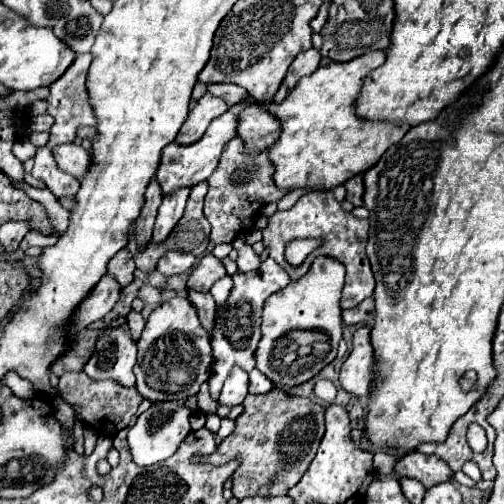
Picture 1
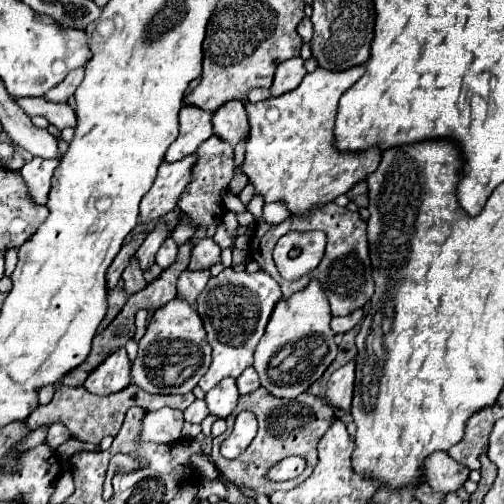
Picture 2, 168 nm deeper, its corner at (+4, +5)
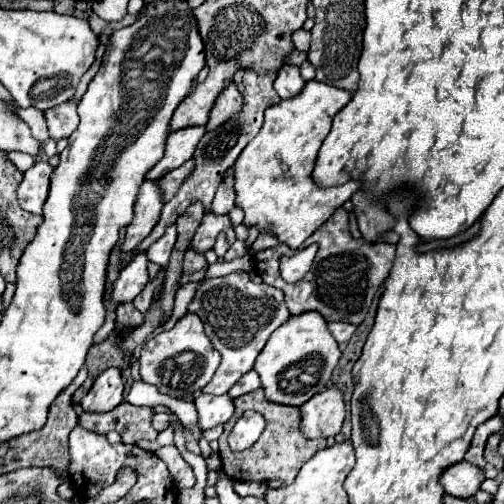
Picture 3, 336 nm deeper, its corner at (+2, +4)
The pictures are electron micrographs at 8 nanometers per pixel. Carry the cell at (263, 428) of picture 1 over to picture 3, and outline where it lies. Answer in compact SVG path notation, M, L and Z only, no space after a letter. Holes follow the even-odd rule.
M258 388L256 392L250 392L250 394L244 394L244 396L236 398L234 404L236 404L236 412L224 424L224 434L218 438L222 470L232 480L244 480L244 482L272 482L272 480L278 480L278 482L282 482L282 486L292 484L292 480L300 472L302 464L308 462L318 452L318 448L322 450L322 448L328 446L326 438L308 440L306 436L302 436L302 432L300 432L300 408L282 406L282 404L266 400L262 388ZM246 410L256 410L256 412L260 412L264 416L264 420L266 420L264 436L260 436L258 442L252 448L242 450L242 452L232 452L228 448L228 444L226 444L226 440L228 440L230 430L234 428L238 416L242 416Z

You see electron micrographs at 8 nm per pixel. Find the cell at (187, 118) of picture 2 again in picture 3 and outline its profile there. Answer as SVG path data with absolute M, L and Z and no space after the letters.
M188 126L172 132L166 140L164 160L160 160L146 178L160 178L170 170L178 168L180 164L188 162L188 158L192 158L192 152L196 152L196 144L200 142L200 136L204 136L204 132L206 126Z

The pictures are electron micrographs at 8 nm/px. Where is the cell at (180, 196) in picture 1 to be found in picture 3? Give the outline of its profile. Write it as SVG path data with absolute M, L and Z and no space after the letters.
M140 252L126 264L126 268L122 268L118 280L114 282L114 290L112 290L114 302L118 304L130 302L142 292L142 288L148 282L148 262L150 260L146 252Z

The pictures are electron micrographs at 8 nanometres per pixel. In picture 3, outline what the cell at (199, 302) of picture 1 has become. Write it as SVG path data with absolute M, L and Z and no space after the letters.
M188 248L186 256L184 256L184 274L194 274L206 266L208 266L206 258L202 254L196 254L192 248Z

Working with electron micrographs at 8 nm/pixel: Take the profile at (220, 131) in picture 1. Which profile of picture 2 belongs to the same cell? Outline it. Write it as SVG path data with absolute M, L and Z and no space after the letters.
M194 155L184 157L182 161L176 161L176 163L164 161L158 167L154 185L140 203L138 223L150 223L176 207L178 195L182 195L182 191L186 189L186 183L190 183L192 165L194 165Z

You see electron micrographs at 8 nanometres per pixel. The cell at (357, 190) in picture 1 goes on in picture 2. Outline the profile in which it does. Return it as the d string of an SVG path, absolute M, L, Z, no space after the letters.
M366 181L358 183L352 187L350 193L346 193L350 201L354 201L358 207L368 207L368 187L366 187Z

